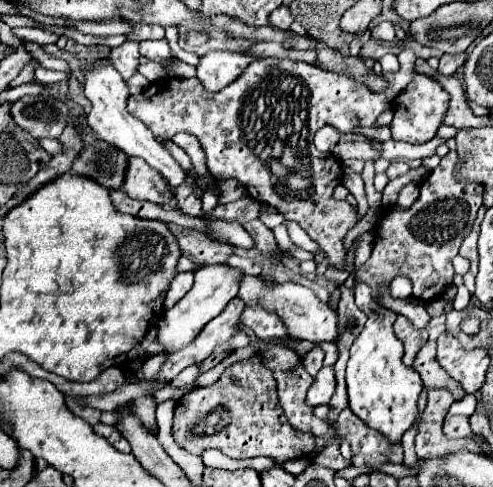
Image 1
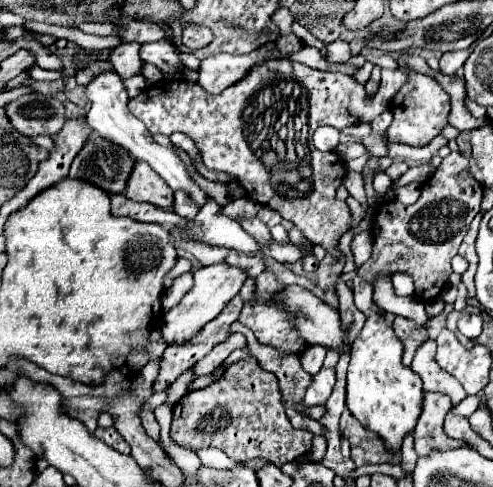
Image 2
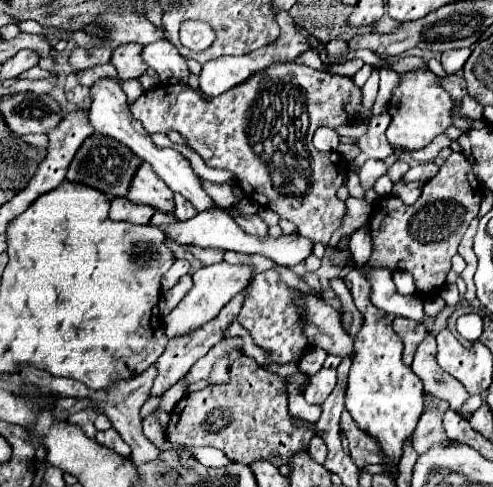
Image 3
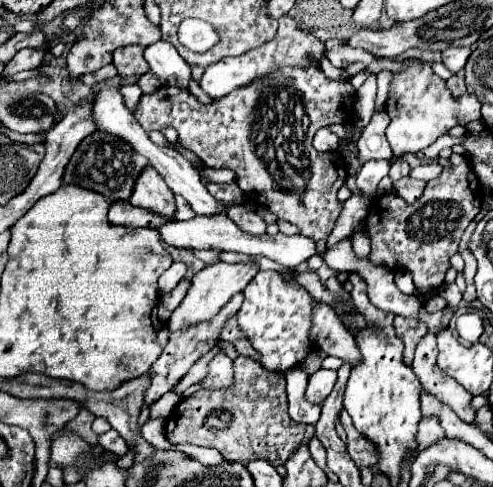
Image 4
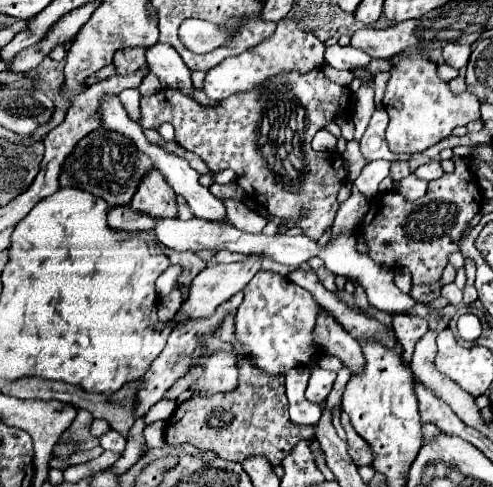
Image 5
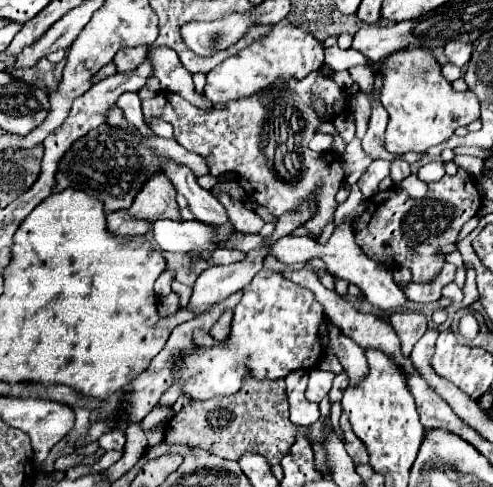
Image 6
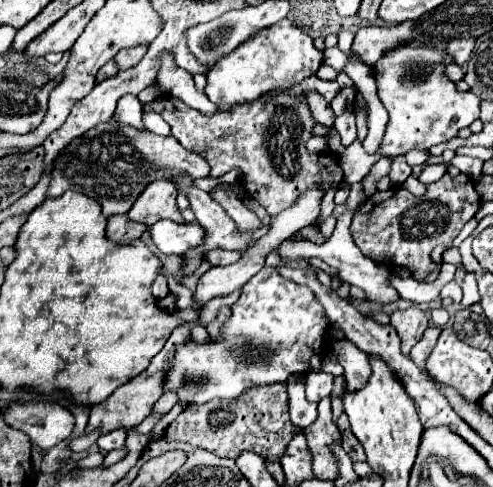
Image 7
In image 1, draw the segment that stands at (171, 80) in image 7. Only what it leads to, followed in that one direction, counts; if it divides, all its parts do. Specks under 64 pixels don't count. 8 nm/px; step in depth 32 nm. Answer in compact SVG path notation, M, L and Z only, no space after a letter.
M144 40L144 42L140 42L140 54L150 58L152 62L162 62L164 60L164 64L166 64L166 60L174 58L174 54L172 54L166 40L154 40L154 42Z

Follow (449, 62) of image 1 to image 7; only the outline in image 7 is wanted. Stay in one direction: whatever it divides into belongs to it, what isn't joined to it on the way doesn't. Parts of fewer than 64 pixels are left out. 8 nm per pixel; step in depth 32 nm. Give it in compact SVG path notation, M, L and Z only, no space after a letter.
M456 38L456 40L452 40L452 42L448 44L446 54L452 56L458 66L462 66L462 64L470 58L470 54L472 54L472 50L474 50L474 44L476 44L474 38Z

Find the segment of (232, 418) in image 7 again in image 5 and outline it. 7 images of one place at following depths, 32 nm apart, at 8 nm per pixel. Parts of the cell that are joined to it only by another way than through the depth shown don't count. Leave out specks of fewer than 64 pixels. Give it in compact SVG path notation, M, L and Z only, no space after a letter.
M248 360L240 362L240 388L230 394L216 394L216 396L192 396L188 402L184 402L180 408L174 410L174 414L166 422L166 434L168 444L192 444L202 450L212 450L224 460L242 460L244 456L264 456L272 466L278 466L284 456L292 450L292 444L296 440L312 440L314 428L312 426L298 426L292 424L288 418L288 400L284 392L284 376L260 376L256 368Z

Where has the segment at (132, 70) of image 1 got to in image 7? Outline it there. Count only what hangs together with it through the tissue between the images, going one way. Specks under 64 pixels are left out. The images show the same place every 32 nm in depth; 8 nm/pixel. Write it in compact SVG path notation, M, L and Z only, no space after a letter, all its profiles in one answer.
M140 44L140 46L134 46L134 48L124 48L124 50L120 50L120 52L116 54L116 64L118 64L118 68L120 68L120 70L126 70L126 68L136 66L136 64L144 58L146 50L148 50L148 44Z

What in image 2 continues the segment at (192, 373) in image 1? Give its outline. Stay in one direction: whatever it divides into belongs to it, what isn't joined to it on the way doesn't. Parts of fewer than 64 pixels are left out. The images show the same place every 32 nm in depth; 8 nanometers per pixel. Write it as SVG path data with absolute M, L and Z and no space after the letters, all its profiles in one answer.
M192 370L184 372L184 374L176 380L176 384L172 384L172 388L168 388L168 396L166 396L166 402L164 402L164 404L174 406L174 404L188 392L188 384L190 384L190 382L192 382Z

